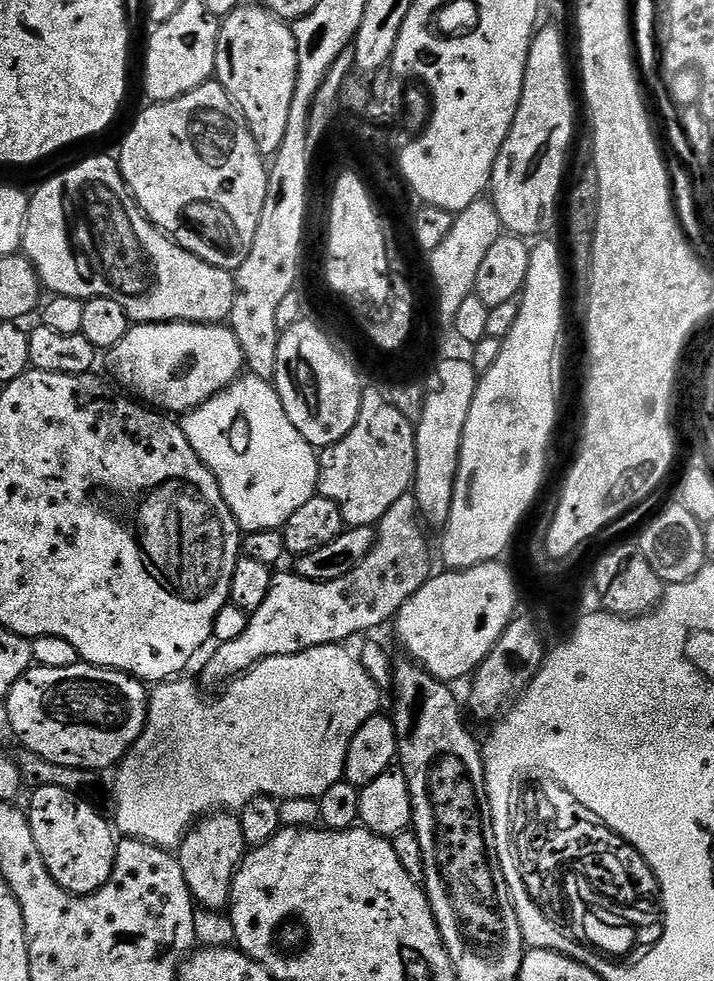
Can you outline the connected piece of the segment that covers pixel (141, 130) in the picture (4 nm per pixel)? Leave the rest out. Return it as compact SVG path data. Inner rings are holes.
M209 82L182 94L173 100L161 100L147 105L149 108L132 124L132 129L124 136L120 144L120 174L128 186L128 191L135 198L147 219L151 220L165 236L172 237L178 246L182 246L190 254L202 258L210 266L224 268L227 272L235 273L237 268L246 262L246 254L250 254L250 246L254 246L254 234L258 234L258 222L262 218L262 206L266 206L266 186L268 185L268 169L265 157L261 156L258 146L248 129L248 123L235 102L226 94L226 90L215 82Z

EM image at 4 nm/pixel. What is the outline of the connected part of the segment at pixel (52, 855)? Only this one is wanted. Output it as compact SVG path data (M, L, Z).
M42 786L31 795L26 815L34 842L38 842L38 854L42 854L42 862L46 862L54 882L76 896L98 891L110 878L116 861L118 840L113 825L109 821L107 824L85 800L70 794L70 790L62 790L62 786Z

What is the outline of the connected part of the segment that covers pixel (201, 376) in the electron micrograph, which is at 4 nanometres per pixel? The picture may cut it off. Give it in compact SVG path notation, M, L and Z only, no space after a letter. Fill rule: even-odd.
M136 324L129 327L122 342L107 349L106 356L107 375L129 397L168 414L187 414L200 407L245 371L238 340L224 324Z

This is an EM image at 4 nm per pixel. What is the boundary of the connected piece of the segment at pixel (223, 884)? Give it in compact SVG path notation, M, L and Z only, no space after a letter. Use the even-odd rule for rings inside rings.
M221 810L205 815L188 829L178 859L193 901L209 912L224 912L232 898L232 879L246 855L242 826L235 815Z

